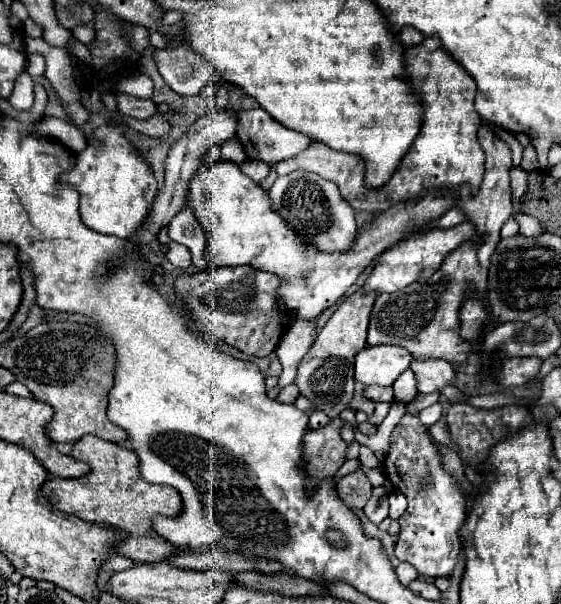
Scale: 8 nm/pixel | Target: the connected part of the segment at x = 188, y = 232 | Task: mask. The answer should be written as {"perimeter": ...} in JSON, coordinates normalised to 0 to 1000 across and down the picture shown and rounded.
{"perimeter":[[[326,344],[298,374],[301,377],[301,391],[308,401],[326,404],[340,414],[344,421],[344,440],[351,440],[355,447],[365,447],[373,440],[369,424],[365,424],[365,411],[369,411],[369,397],[365,397],[365,384],[358,381],[358,371],[351,368],[351,361],[344,358],[340,344]]]}

